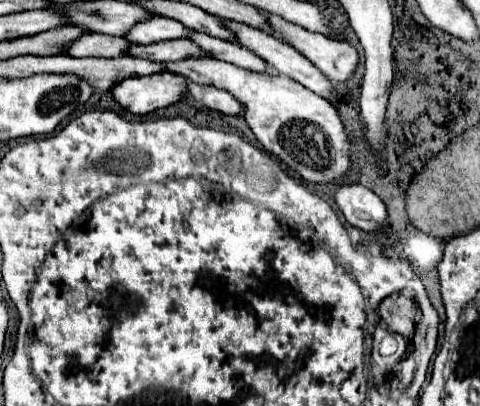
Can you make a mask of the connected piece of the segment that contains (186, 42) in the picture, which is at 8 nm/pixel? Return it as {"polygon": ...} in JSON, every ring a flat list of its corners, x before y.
{"polygon":[[170,39,166,43,152,43,152,45,132,45,130,47,132,57,150,59,150,61,178,61,186,57,200,57,206,55,200,51,196,43,190,39]]}

